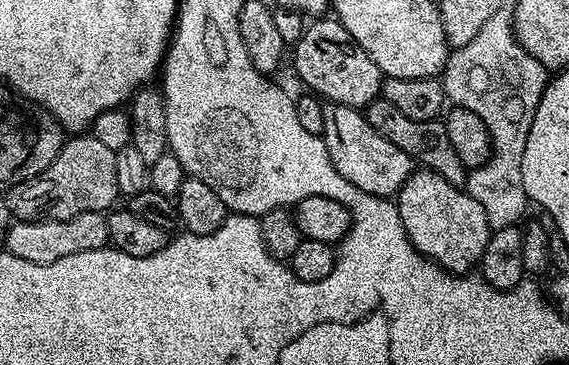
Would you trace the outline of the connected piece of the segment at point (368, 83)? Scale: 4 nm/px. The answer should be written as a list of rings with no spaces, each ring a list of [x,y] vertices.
[[[318,17],[303,30],[297,43],[293,44],[294,71],[307,83],[309,90],[323,100],[365,109],[373,99],[379,98],[382,70],[352,41],[352,33],[344,29],[333,17]]]

